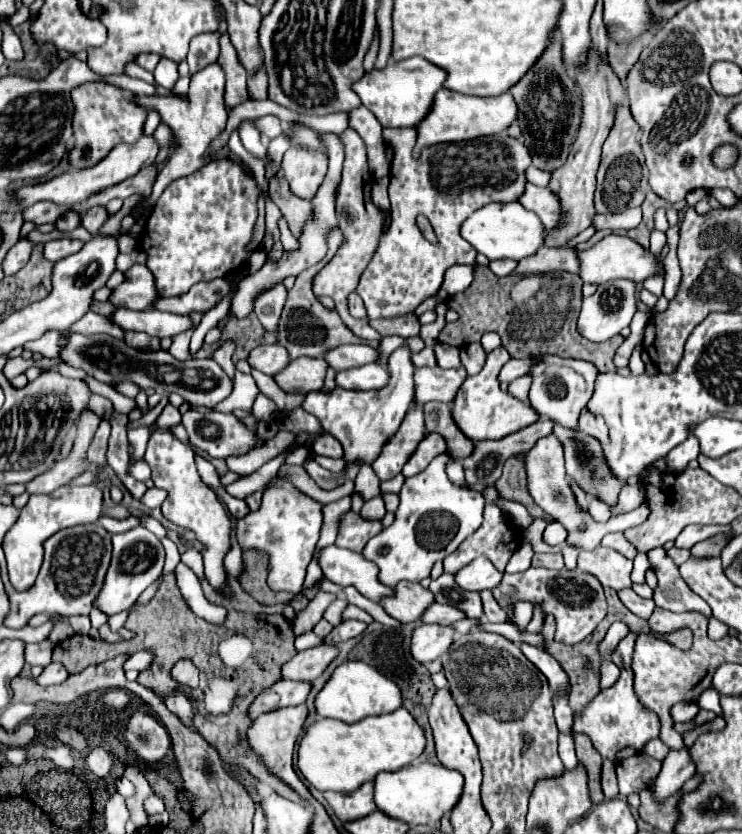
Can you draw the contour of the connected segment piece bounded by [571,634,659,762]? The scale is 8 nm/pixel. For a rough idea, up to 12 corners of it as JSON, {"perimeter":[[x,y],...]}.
{"perimeter":[[637,634],[613,652],[621,676],[583,712],[571,732],[587,734],[615,762],[659,736],[659,720],[633,692]]}

